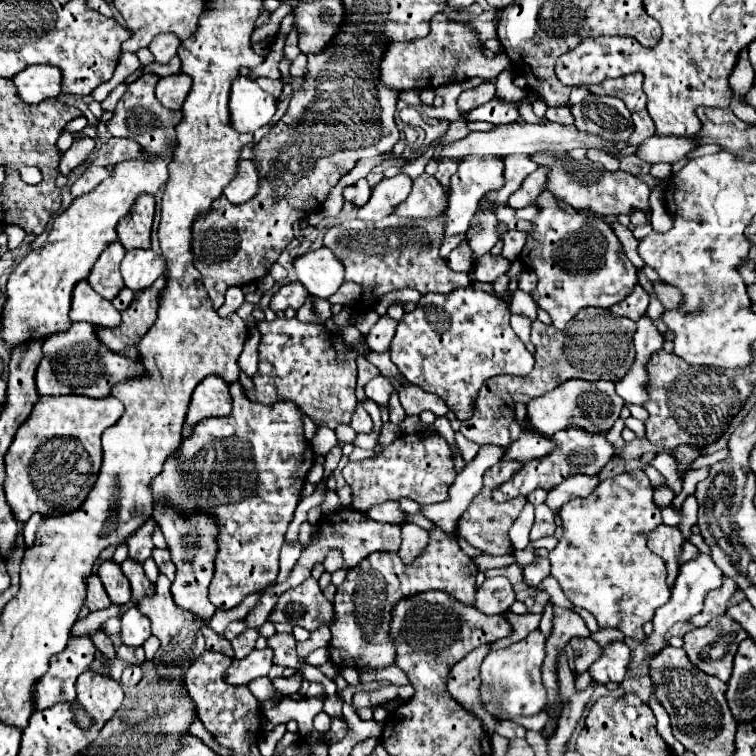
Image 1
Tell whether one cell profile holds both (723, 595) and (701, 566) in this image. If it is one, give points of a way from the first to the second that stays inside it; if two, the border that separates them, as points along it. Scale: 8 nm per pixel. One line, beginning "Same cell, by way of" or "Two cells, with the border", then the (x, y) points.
Two cells, with the border (689, 621), (689, 618), (701, 612), (707, 592), (722, 586), (722, 577), (724, 575)

